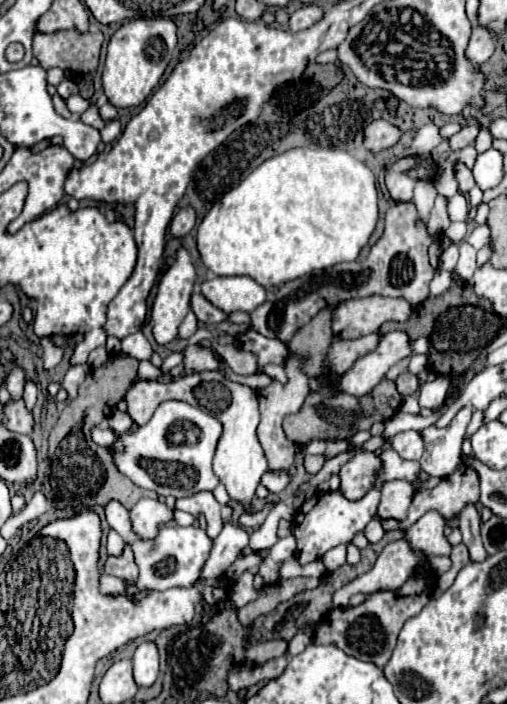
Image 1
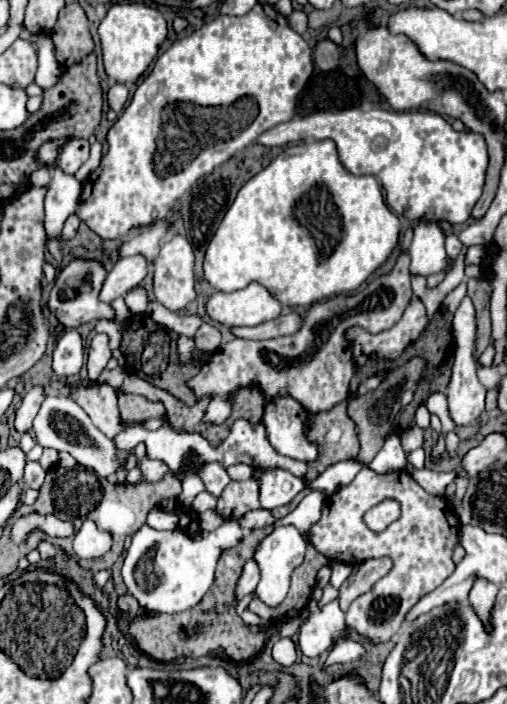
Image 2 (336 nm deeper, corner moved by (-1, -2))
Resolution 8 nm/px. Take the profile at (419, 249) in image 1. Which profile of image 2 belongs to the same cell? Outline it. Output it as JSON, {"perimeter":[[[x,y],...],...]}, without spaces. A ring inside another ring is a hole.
{"perimeter":[[[400,252],[388,274],[376,276],[366,288],[352,294],[338,294],[312,304],[302,316],[302,326],[292,336],[270,340],[234,338],[218,346],[200,372],[188,382],[196,396],[212,396],[204,414],[206,422],[220,424],[230,416],[230,394],[240,386],[256,386],[268,398],[290,396],[300,402],[308,414],[330,410],[350,394],[350,378],[354,374],[354,356],[342,332],[348,326],[362,326],[370,332],[392,328],[412,300],[410,288],[410,256]]]}

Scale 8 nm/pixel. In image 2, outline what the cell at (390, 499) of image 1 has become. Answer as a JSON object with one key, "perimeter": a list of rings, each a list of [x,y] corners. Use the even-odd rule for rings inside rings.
{"perimeter":[[[362,466],[350,484],[326,496],[322,518],[310,530],[310,542],[326,558],[348,564],[361,564],[370,556],[392,558],[394,566],[390,574],[378,580],[370,592],[356,598],[346,612],[346,624],[350,628],[372,644],[382,644],[394,638],[410,608],[454,572],[452,550],[458,544],[458,532],[460,520],[448,498],[428,494],[404,470],[376,474],[368,466]],[[386,498],[398,500],[402,514],[384,532],[372,532],[364,522],[364,514]]]}

